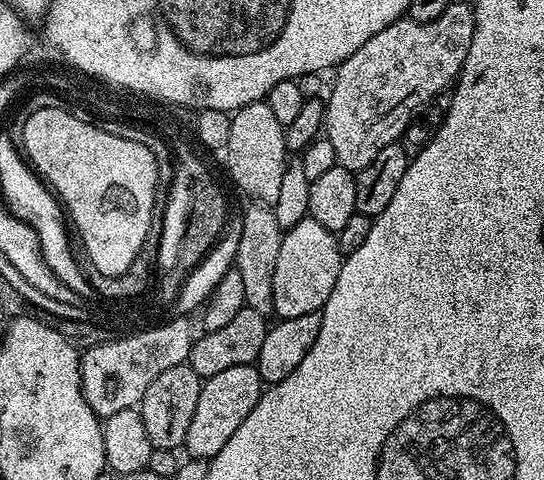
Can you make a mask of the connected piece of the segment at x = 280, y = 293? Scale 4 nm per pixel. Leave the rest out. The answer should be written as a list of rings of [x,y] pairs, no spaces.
[[[306,218],[284,229],[279,258],[275,262],[273,312],[283,320],[320,312],[331,290],[335,290],[335,278],[339,278],[342,259],[336,235],[319,226],[319,222]]]

